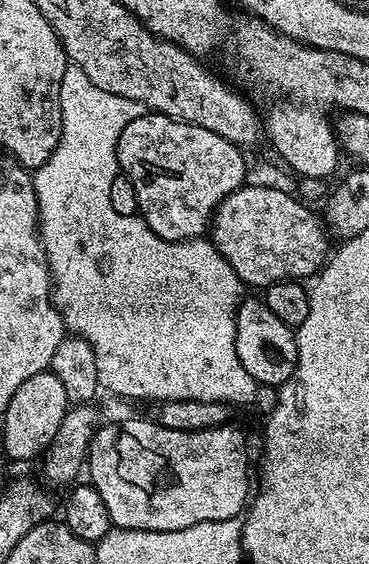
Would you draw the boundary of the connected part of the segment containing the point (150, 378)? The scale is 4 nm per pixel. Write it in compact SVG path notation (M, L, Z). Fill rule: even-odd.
M75 66L66 67L61 79L61 89L57 95L57 107L61 110L61 137L55 150L32 173L33 190L37 199L37 227L41 237L41 249L45 252L45 261L49 264L49 279L51 281L51 299L57 308L57 313L63 318L66 329L74 337L86 340L95 354L96 369L100 383L113 392L125 396L147 396L152 402L162 400L212 400L224 402L230 406L249 404L257 396L259 385L256 380L243 370L243 362L239 362L239 354L235 350L235 322L237 321L237 305L243 299L243 285L241 279L231 270L231 266L219 254L219 250L205 238L192 240L164 240L147 226L147 222L140 215L128 216L119 214L115 206L111 206L111 182L119 174L117 166L117 143L119 134L135 118L145 115L145 105L125 98L119 94L111 94L107 90L99 90L83 70Z

